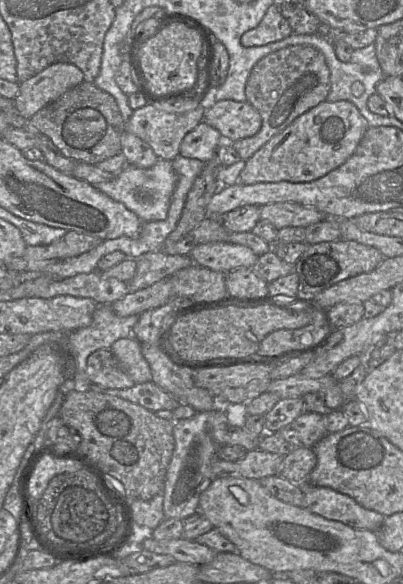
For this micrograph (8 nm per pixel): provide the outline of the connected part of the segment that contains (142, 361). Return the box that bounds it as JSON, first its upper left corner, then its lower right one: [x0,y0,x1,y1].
[110,336,152,384]

